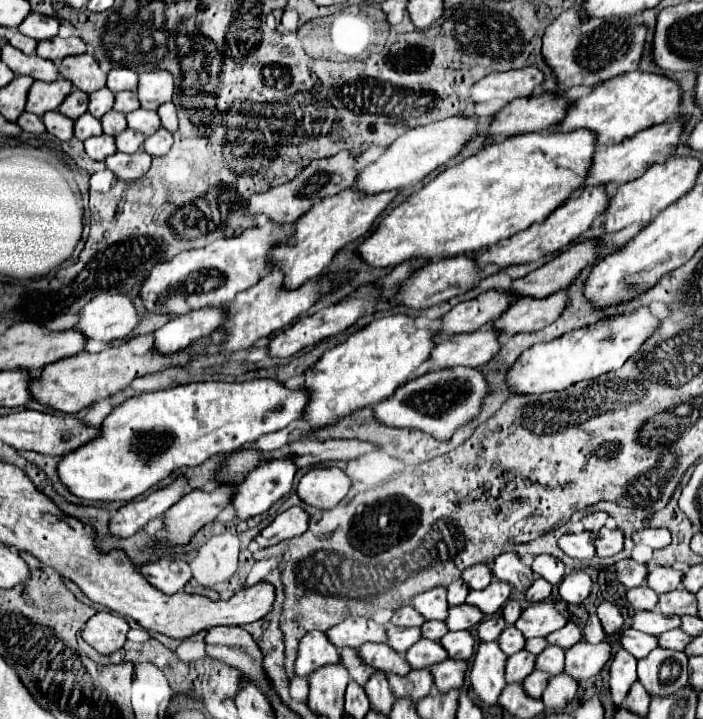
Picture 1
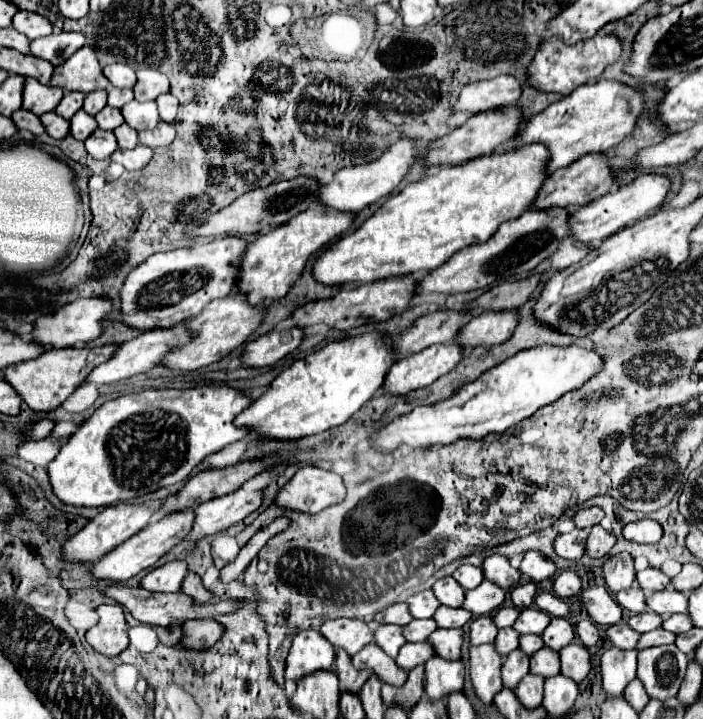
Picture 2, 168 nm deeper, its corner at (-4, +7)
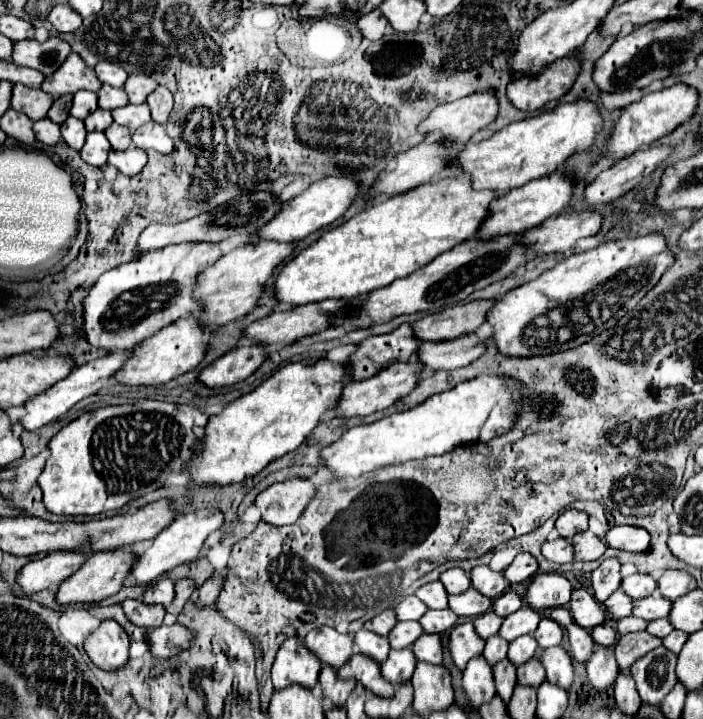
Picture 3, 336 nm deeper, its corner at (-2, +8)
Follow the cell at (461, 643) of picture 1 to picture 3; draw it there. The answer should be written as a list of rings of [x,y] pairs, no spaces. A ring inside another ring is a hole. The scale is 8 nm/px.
[[[422,634],[414,646],[412,646],[416,660],[428,662],[428,664],[442,664],[444,660],[444,646],[440,634]]]

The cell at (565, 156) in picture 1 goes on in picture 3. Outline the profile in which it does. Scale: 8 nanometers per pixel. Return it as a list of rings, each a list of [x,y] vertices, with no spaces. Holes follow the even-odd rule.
[[[456,176],[456,180],[440,178],[436,182],[422,184],[408,192],[388,196],[382,202],[374,202],[348,222],[328,230],[312,246],[308,246],[294,260],[290,260],[276,278],[276,296],[282,302],[282,306],[298,306],[308,302],[320,302],[326,298],[354,300],[366,296],[376,288],[384,288],[398,278],[410,276],[412,272],[416,272],[416,268],[424,268],[424,264],[428,264],[432,256],[448,252],[448,248],[454,248],[456,244],[480,232],[484,220],[488,218],[488,206],[496,198],[496,192],[472,192],[468,176]]]

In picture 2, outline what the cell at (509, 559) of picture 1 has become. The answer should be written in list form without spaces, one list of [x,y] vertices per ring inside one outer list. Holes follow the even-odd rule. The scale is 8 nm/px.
[[[490,555],[482,563],[482,573],[484,579],[490,583],[502,587],[504,591],[516,587],[520,583],[520,573],[516,567],[510,565],[510,561],[504,555]]]

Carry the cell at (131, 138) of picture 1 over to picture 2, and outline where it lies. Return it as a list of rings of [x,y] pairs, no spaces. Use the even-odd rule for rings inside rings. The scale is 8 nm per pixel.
[[[120,125],[118,129],[114,129],[114,135],[118,139],[118,147],[120,149],[134,149],[138,145],[138,133],[134,129],[130,129],[130,125]]]

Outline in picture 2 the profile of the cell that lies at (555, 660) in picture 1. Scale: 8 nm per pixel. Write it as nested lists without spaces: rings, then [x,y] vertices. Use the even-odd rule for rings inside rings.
[[[542,647],[538,653],[530,657],[530,673],[542,677],[554,677],[558,673],[558,653]]]

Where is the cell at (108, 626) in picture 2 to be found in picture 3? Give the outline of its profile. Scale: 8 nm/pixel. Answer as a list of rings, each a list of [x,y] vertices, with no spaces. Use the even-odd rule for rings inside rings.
[[[102,620],[98,630],[86,638],[84,650],[98,668],[116,670],[128,660],[128,644],[128,634],[116,620]]]

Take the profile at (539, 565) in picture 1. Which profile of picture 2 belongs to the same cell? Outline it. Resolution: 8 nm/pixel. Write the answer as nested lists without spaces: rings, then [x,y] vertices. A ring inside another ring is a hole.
[[[526,551],[518,569],[522,577],[528,577],[530,581],[544,581],[544,579],[554,577],[556,573],[554,563],[540,551]]]

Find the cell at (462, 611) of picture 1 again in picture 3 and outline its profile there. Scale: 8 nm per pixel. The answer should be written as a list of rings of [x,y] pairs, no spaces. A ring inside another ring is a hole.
[[[448,608],[448,610],[428,610],[422,618],[420,618],[420,624],[424,628],[424,632],[428,634],[442,634],[446,630],[450,630],[454,624],[458,622],[458,616]]]

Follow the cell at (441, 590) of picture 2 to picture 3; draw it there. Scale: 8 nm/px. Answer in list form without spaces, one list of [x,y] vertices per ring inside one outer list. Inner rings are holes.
[[[436,580],[436,582],[428,582],[422,588],[416,590],[416,596],[428,606],[428,608],[448,608],[448,592],[444,590],[444,586]]]

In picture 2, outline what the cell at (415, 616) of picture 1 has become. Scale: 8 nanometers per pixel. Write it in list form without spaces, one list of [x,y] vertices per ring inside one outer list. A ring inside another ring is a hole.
[[[396,603],[396,605],[390,605],[388,609],[380,611],[374,615],[374,621],[380,623],[380,625],[386,625],[386,623],[394,623],[394,625],[408,625],[408,621],[412,621],[408,609],[406,609],[406,603]]]

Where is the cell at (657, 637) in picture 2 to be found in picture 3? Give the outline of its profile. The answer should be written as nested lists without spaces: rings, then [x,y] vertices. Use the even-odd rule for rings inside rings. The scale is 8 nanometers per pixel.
[[[632,632],[632,634],[624,634],[618,638],[618,644],[614,648],[616,652],[616,660],[620,664],[620,668],[628,668],[630,664],[634,664],[640,656],[644,656],[646,652],[650,652],[652,648],[662,646],[662,638],[644,632]]]

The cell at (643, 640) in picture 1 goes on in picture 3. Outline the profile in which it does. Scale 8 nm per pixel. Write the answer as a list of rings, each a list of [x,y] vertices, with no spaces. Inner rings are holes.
[[[600,624],[600,626],[596,626],[594,630],[592,630],[592,640],[594,642],[598,642],[598,644],[602,644],[602,646],[606,646],[606,648],[610,648],[610,646],[614,646],[616,644],[616,638],[618,638],[618,632],[616,632],[616,628],[614,626],[610,626],[610,624]]]

